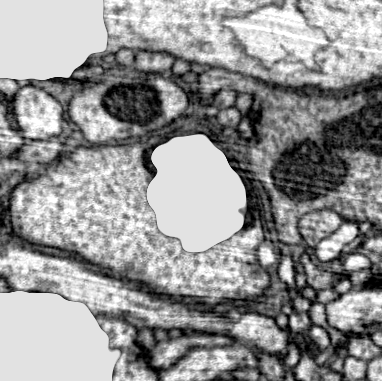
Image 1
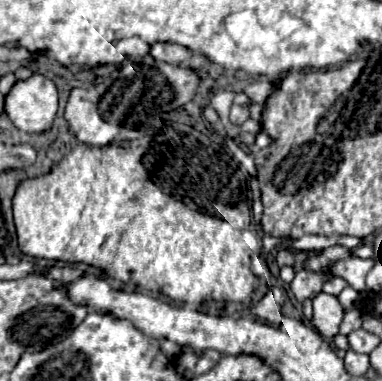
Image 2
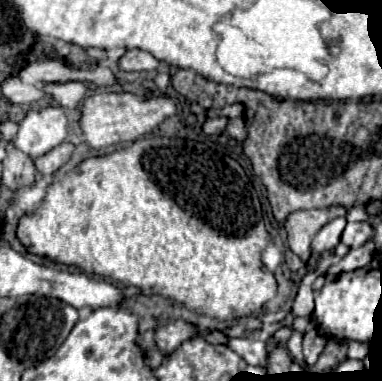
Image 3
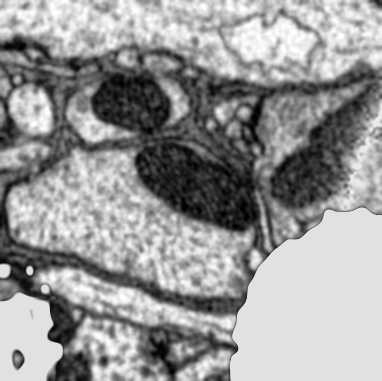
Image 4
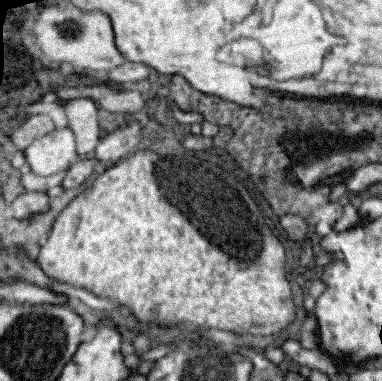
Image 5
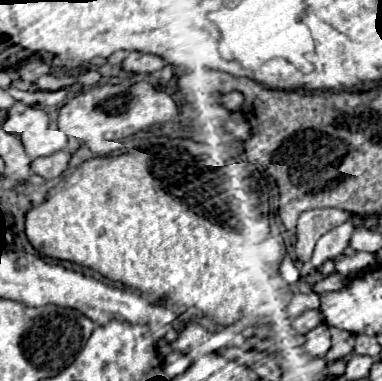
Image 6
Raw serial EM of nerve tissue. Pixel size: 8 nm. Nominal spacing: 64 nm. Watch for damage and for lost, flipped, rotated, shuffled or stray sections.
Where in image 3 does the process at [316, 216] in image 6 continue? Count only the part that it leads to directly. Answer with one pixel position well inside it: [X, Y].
[301, 226]

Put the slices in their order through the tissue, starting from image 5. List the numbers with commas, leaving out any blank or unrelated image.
5, 3, 6, 1, 4, 2

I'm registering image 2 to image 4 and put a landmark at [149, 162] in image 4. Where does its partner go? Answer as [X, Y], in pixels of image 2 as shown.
[155, 163]

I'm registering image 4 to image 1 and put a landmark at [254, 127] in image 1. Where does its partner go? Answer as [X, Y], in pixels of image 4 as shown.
[254, 139]

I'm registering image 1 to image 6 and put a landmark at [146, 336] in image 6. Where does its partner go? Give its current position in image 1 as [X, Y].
[126, 330]

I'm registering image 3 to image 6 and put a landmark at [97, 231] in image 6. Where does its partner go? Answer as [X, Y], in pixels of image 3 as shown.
[86, 225]

